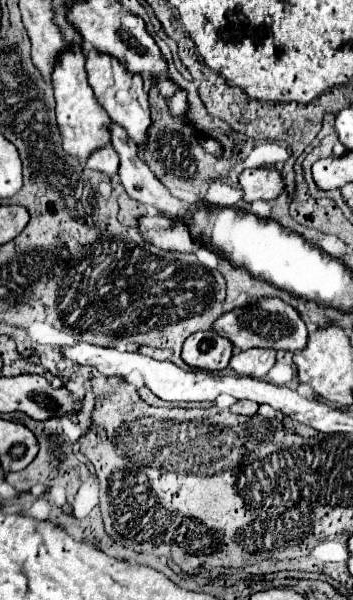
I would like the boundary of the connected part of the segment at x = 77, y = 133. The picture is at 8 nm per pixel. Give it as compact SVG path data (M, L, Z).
M79 44L65 46L57 56L51 72L51 84L55 90L55 112L57 124L63 138L63 148L75 158L85 160L93 148L101 148L101 144L109 144L109 116L99 106L85 72L85 50Z

